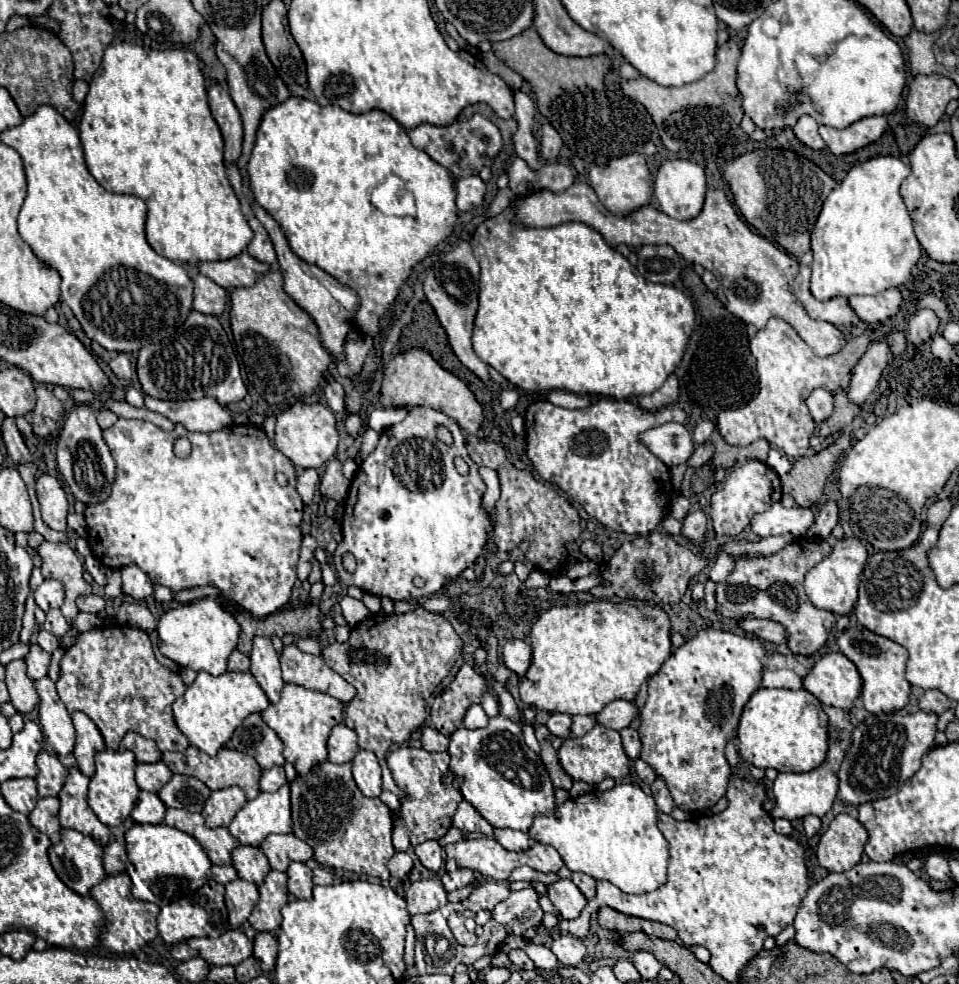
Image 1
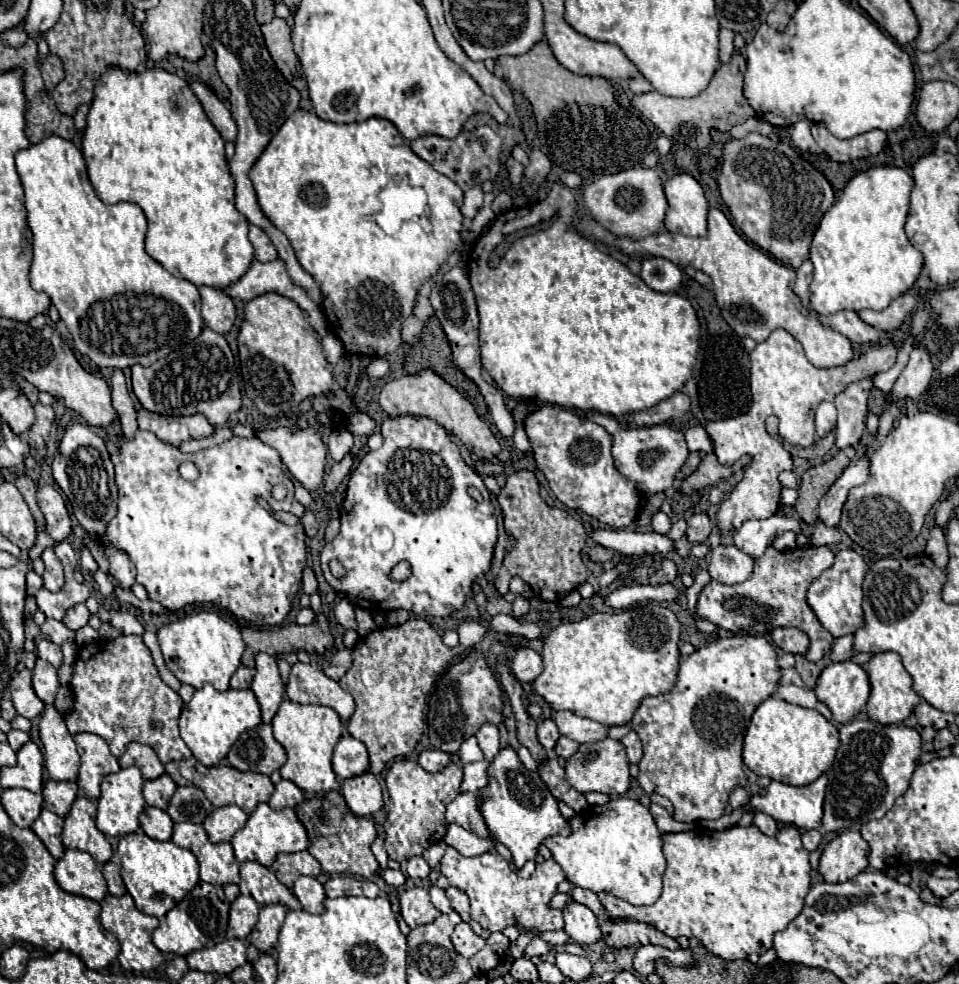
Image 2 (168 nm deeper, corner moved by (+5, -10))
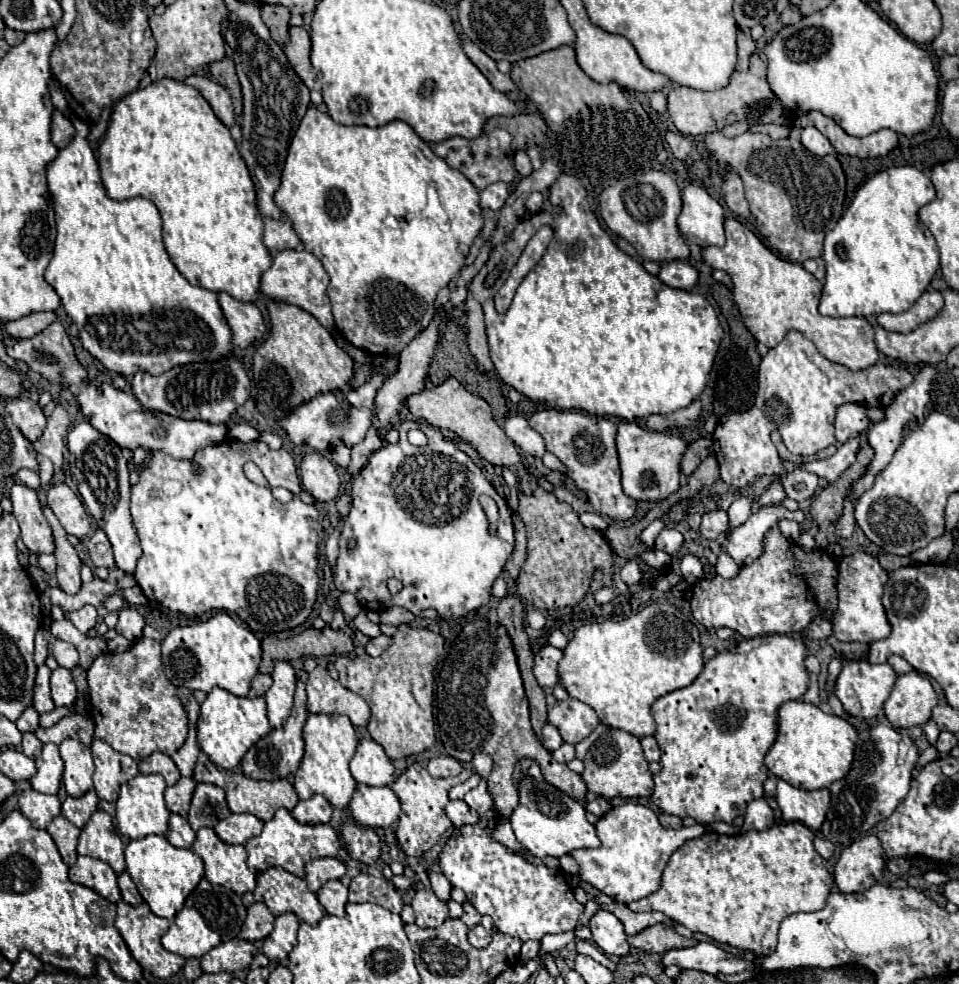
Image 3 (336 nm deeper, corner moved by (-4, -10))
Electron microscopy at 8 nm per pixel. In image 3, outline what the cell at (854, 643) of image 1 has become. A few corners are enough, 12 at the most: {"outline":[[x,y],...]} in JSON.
{"outline":[[899,674],[883,710],[893,728],[931,718],[929,678]]}

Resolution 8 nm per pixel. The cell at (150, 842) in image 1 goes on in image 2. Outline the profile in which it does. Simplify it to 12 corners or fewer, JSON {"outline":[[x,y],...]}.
{"outline":[[142,830],[120,838],[122,876],[162,918],[198,884],[198,862]]}

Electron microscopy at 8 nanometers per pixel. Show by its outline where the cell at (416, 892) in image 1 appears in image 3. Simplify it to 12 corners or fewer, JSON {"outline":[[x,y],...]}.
{"outline":[[431,890],[413,896],[415,924],[437,928],[449,918],[445,902]]}

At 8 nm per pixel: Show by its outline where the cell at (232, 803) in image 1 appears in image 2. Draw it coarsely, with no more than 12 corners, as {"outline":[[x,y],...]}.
{"outline":[[238,806],[214,808],[204,820],[210,842],[230,842],[248,822]]}

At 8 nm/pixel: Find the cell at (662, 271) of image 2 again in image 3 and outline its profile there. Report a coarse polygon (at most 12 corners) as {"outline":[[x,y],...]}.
{"outline":[[683,260],[661,264],[657,278],[691,290],[697,270]]}

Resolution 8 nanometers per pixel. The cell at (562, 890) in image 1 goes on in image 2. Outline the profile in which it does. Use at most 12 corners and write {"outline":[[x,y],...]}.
{"outline":[[588,906],[564,908],[564,930],[578,944],[602,940],[598,918]]}

